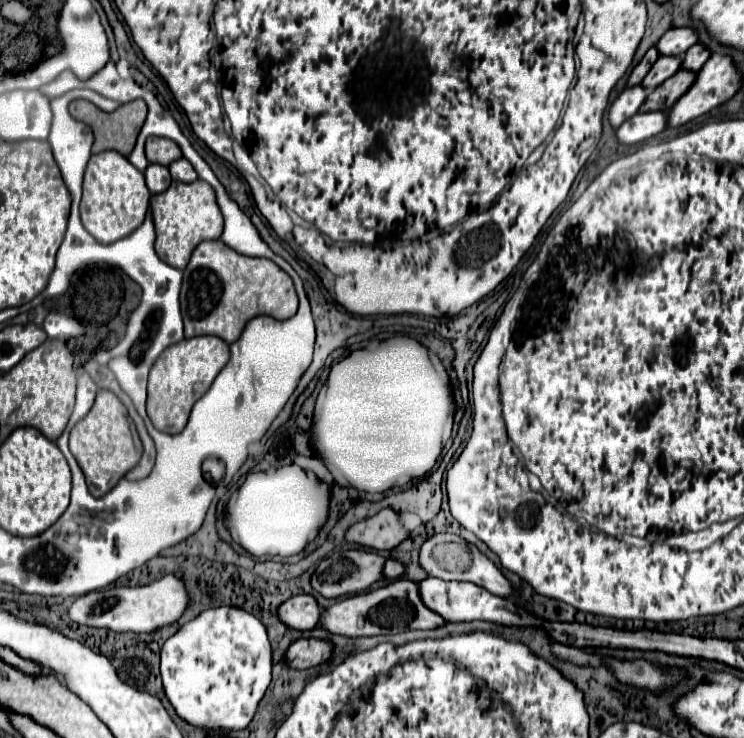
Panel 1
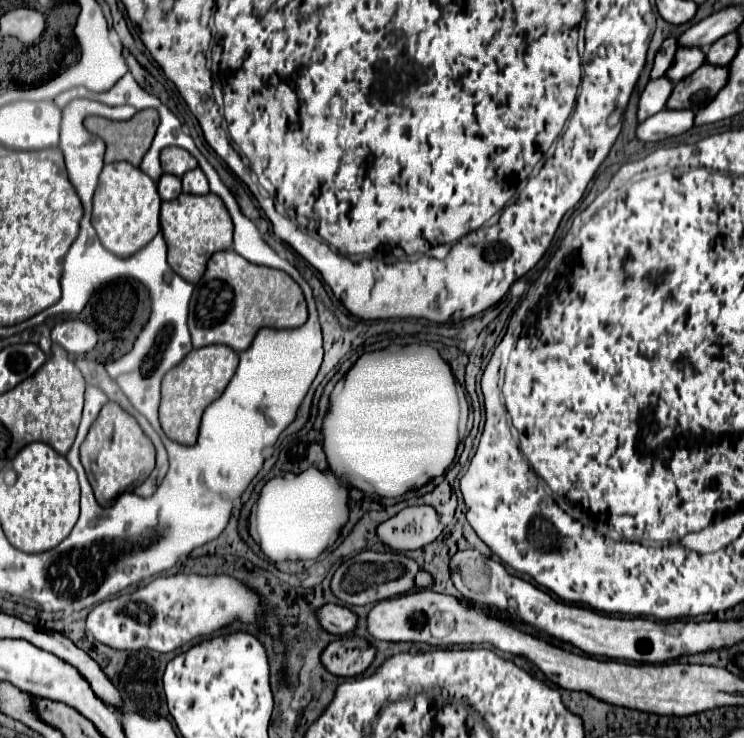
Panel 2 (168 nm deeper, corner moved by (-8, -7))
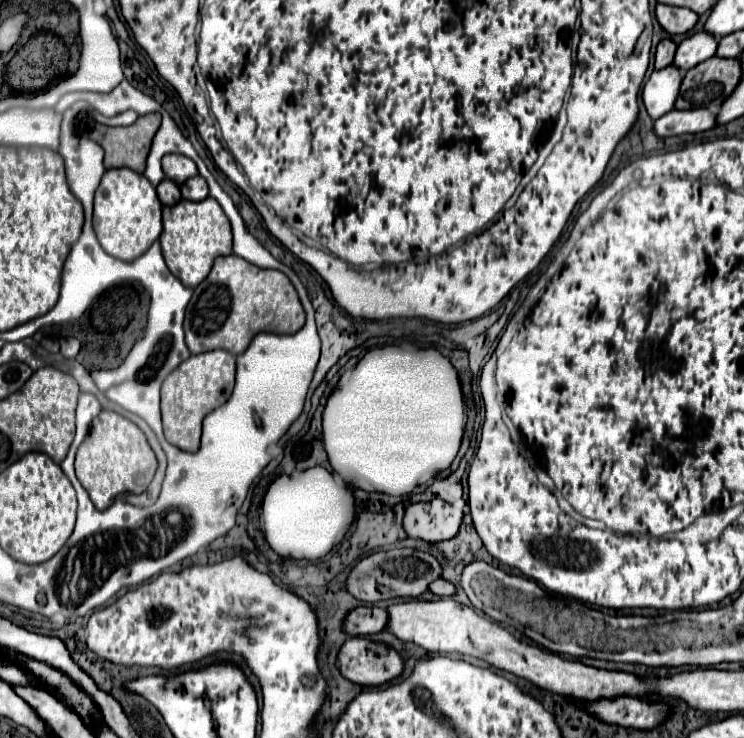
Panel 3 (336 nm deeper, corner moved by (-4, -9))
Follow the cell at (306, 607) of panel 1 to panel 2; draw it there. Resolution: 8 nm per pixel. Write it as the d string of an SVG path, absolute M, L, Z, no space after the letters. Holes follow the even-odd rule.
M324 604L316 610L316 618L324 630L338 636L348 636L356 628L356 614L338 604Z

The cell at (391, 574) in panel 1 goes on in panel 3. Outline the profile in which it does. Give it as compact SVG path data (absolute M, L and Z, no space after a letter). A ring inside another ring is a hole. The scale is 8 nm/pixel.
M440 578L440 580L436 580L436 582L430 584L430 590L432 590L434 594L438 594L438 596L452 596L452 594L456 592L456 586L454 586L452 582Z

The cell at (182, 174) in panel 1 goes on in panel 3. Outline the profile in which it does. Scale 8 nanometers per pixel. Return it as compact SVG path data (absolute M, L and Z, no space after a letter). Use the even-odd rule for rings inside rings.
M202 176L186 180L184 184L180 184L180 190L182 190L184 198L194 200L194 202L200 202L200 200L208 198L208 184L206 184L206 180Z

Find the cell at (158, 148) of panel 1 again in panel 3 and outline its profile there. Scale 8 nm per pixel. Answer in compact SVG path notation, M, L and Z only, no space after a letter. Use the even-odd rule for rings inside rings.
M166 154L162 158L162 168L164 168L166 178L174 180L176 184L182 184L184 180L188 180L192 176L198 176L196 164L182 154Z

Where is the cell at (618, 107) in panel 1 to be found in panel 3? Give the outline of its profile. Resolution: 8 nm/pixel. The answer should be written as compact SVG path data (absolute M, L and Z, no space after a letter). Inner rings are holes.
M674 64L652 72L648 82L644 84L642 100L648 114L654 120L658 120L660 116L664 116L674 108L676 96L680 92L680 82L682 82L682 72Z

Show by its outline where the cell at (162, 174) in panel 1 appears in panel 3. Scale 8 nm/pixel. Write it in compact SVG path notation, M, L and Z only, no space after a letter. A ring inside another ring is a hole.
M164 178L160 184L158 184L158 198L162 204L166 206L174 206L176 202L182 200L182 194L180 194L180 186L168 178Z

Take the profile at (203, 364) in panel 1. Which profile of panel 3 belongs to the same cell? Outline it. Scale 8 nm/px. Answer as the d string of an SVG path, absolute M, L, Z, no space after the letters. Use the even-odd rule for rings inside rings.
M212 350L204 354L190 356L184 360L162 384L162 422L164 436L170 444L180 446L182 450L196 452L200 448L202 420L230 398L234 388L236 356L226 350Z

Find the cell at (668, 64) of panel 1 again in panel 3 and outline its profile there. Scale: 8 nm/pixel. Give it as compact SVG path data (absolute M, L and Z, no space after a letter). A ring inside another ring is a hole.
M706 30L696 32L680 42L680 46L676 50L674 64L680 70L690 70L696 64L712 58L716 54L716 48L718 48L718 38L714 34L710 34Z

